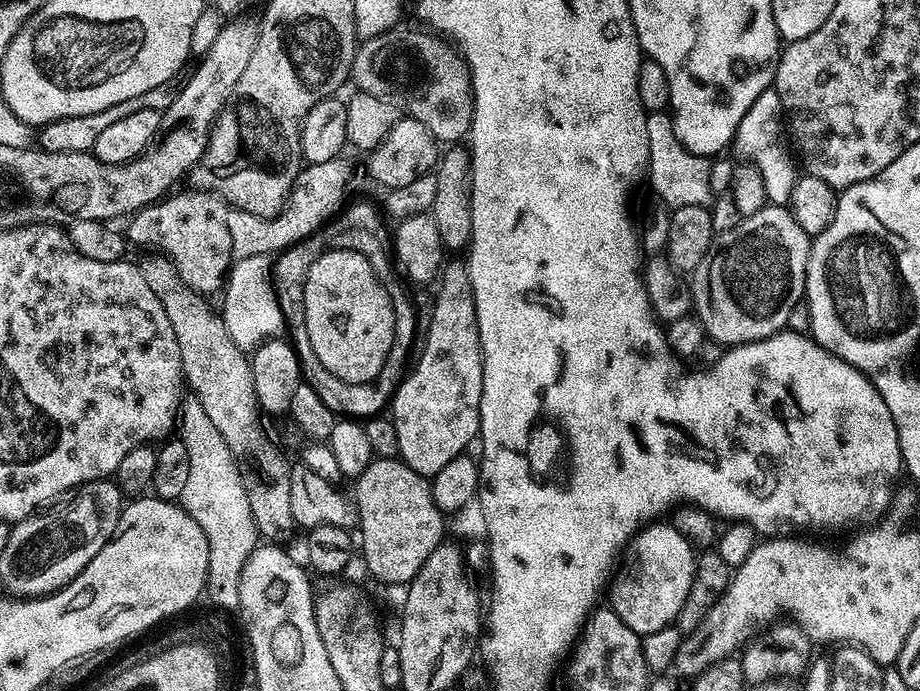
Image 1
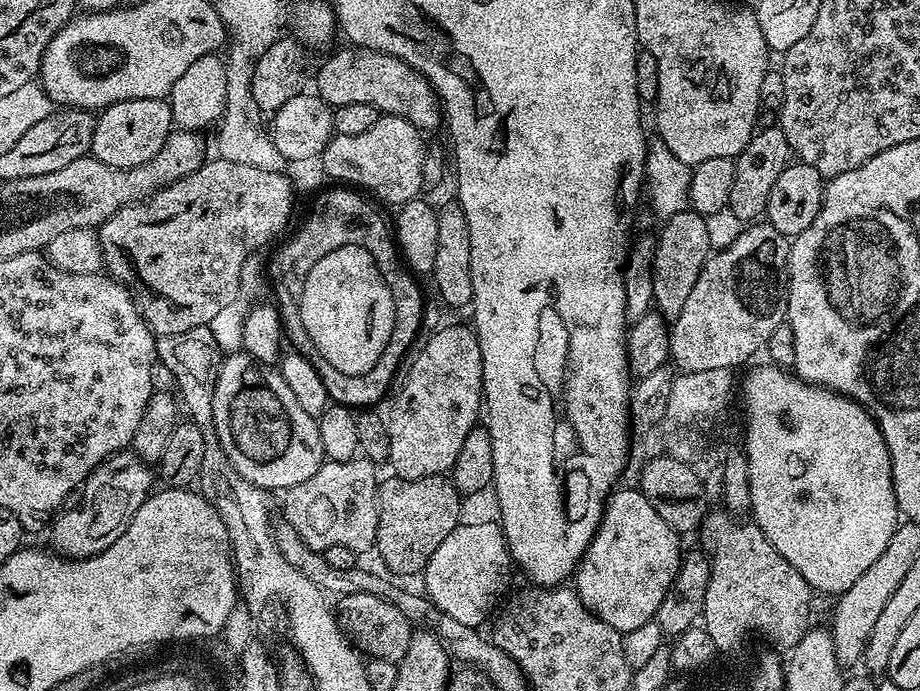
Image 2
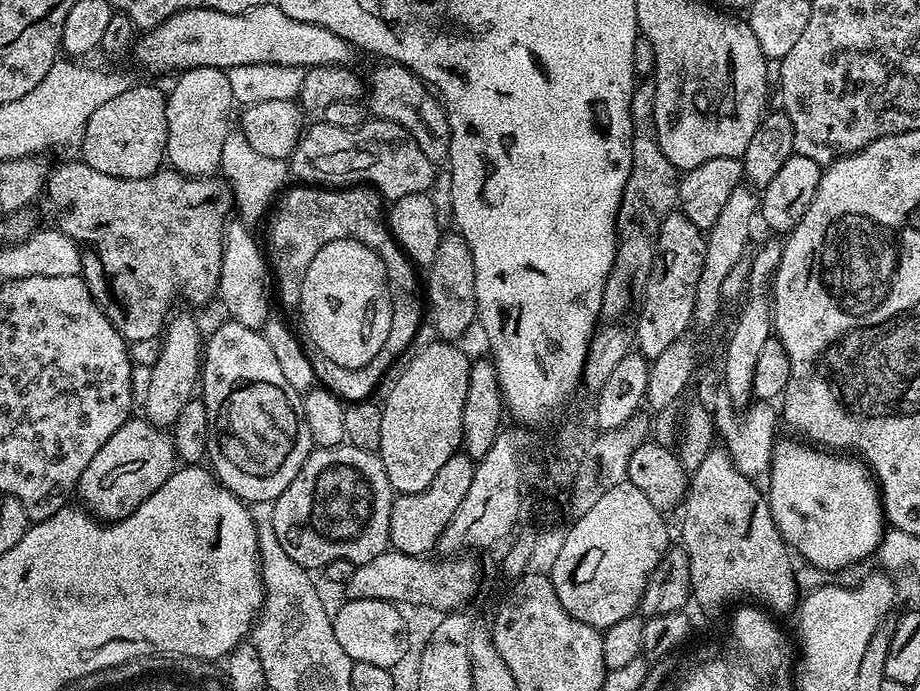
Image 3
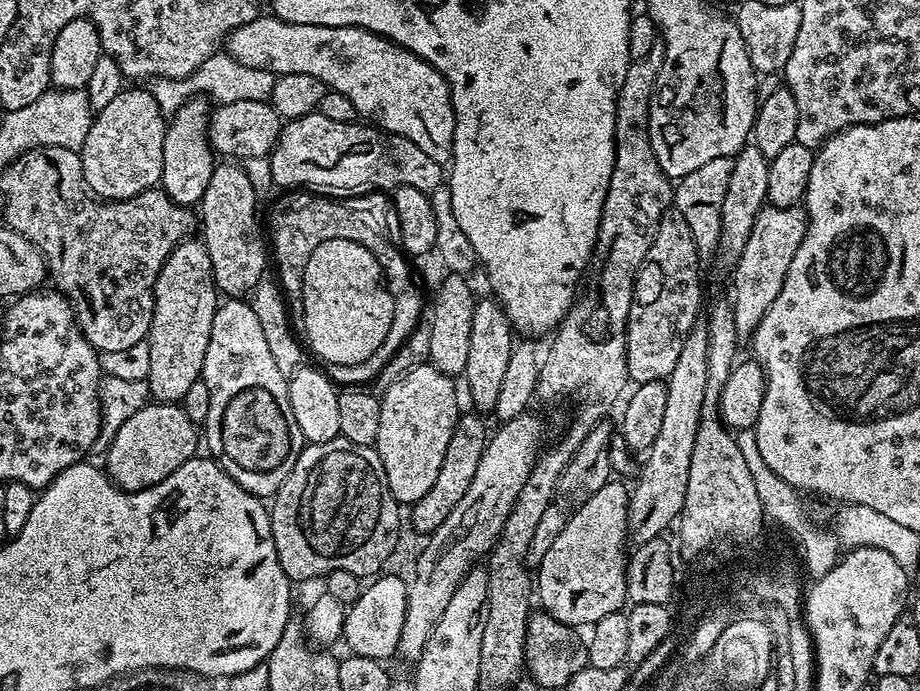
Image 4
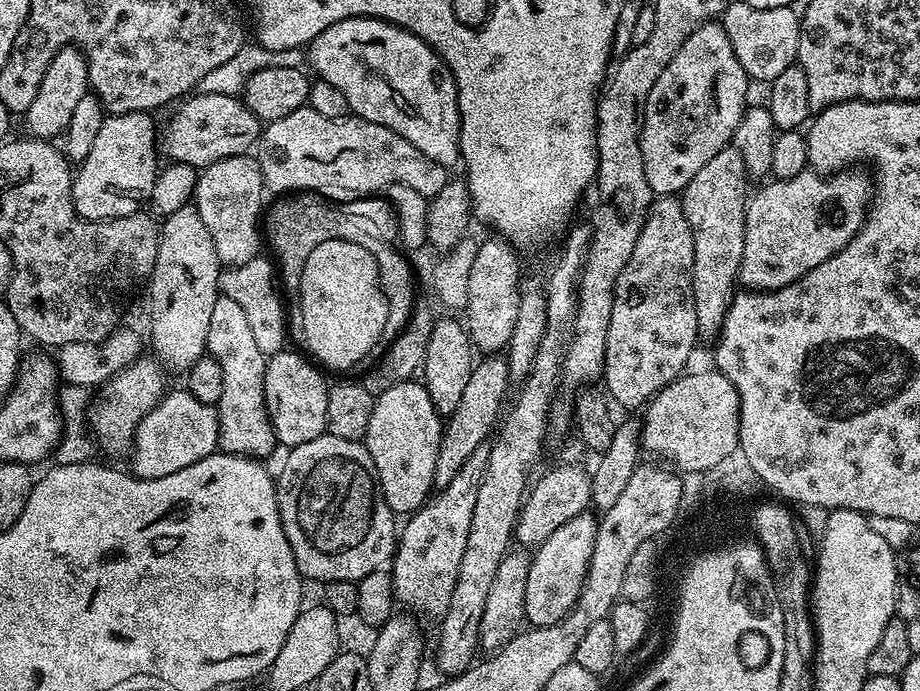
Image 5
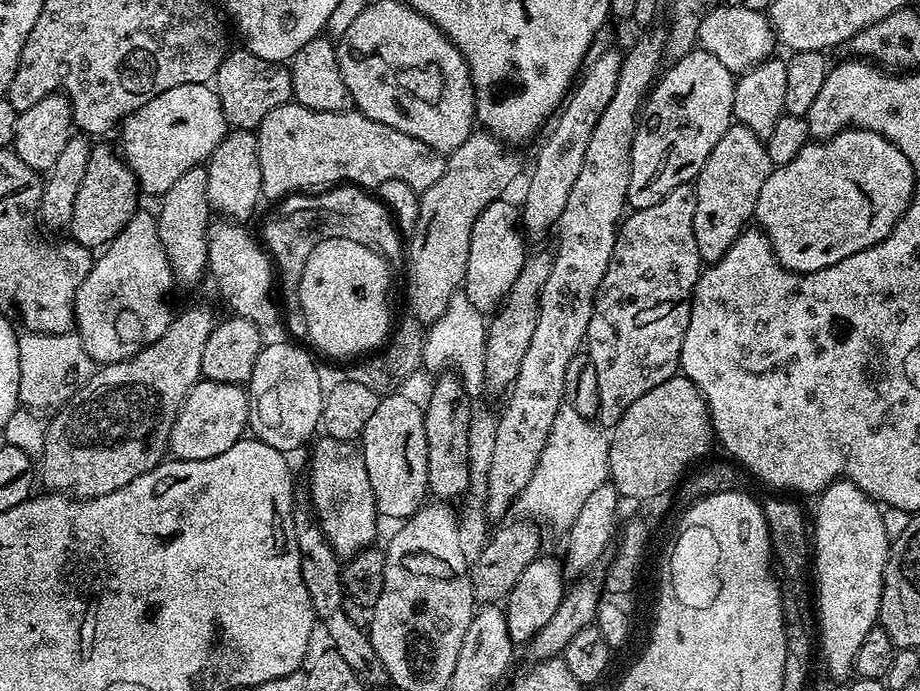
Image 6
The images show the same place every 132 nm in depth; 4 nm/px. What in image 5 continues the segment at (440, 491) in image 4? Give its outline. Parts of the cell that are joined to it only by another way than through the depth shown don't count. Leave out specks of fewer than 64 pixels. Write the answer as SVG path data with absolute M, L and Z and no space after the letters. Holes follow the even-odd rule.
M488 354L481 360L484 360L481 364L480 361L473 363L470 382L466 382L466 391L463 392L457 409L446 418L440 433L438 462L434 466L434 485L440 490L450 486L458 470L466 466L470 454L474 454L474 450L478 450L478 446L493 435L506 404L504 391L510 387L510 379L505 357L500 354Z

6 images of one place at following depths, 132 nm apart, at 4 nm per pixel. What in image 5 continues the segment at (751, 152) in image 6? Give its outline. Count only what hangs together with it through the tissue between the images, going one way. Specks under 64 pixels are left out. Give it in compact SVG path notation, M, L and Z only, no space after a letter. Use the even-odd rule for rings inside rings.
M729 146L719 151L714 157L710 158L709 162L706 162L702 166L701 170L698 170L697 174L694 174L694 178L684 188L681 193L680 201L683 206L683 212L686 214L686 220L690 223L690 230L694 237L694 266L692 267L692 289L694 290L695 298L695 317L698 318L698 332L697 337L712 341L717 339L720 335L721 329L724 327L724 320L726 314L729 312L729 306L732 305L733 298L736 295L736 289L733 286L737 285L738 275L742 260L742 249L745 245L745 214L744 209L747 207L748 189L746 190L746 182L748 182L748 175L745 170L745 163L742 162L741 152L734 146Z

